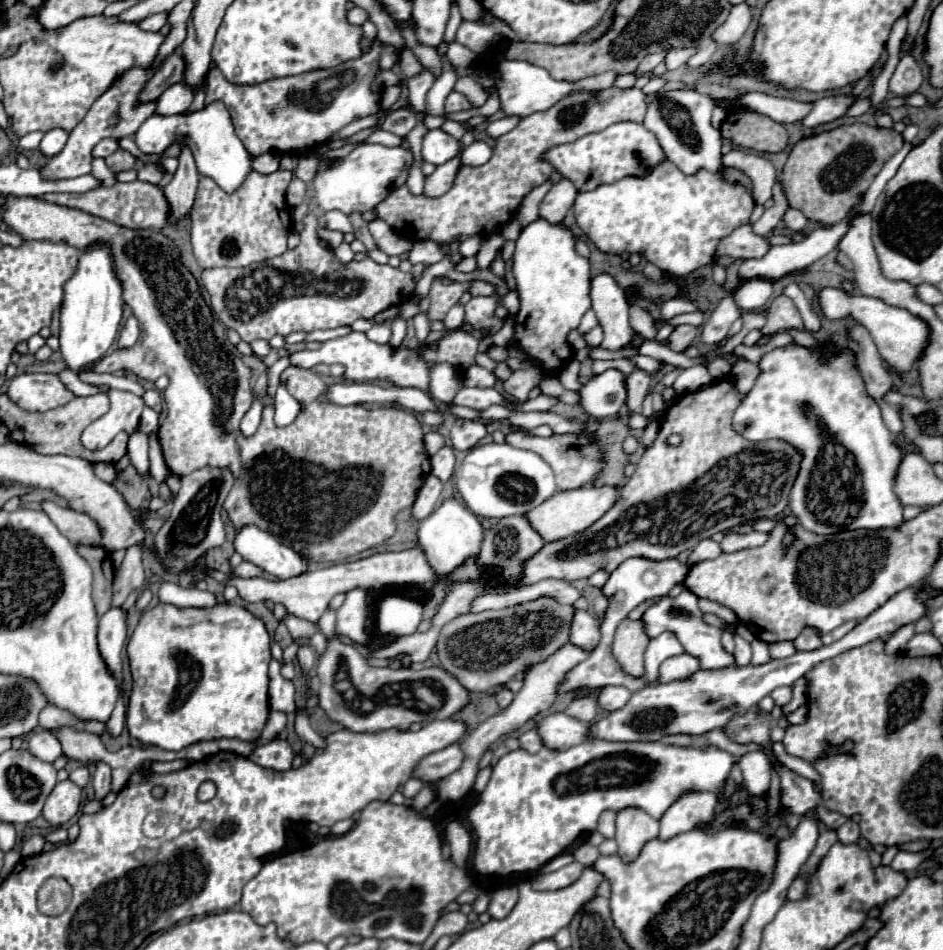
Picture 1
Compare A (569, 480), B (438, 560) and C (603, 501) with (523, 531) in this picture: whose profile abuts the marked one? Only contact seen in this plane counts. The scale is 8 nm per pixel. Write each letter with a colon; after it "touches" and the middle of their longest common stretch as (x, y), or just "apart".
A: apart
B: touches (481, 543)
C: touches (534, 528)

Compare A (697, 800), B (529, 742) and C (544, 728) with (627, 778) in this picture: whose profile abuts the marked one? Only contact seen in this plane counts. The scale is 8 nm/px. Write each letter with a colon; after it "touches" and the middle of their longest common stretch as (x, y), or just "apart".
A: touches (685, 793)
B: touches (528, 751)
C: touches (567, 747)

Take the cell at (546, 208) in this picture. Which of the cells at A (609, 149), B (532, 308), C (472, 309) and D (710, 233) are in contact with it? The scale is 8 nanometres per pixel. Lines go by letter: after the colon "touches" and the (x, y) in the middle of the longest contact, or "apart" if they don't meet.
A: touches (572, 183)
B: touches (550, 223)
C: apart
D: touches (574, 199)

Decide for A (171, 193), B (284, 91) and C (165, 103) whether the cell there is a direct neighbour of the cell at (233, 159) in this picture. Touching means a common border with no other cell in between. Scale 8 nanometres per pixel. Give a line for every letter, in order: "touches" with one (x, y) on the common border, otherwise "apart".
A: touches (193, 157)
B: touches (232, 124)
C: touches (168, 115)

